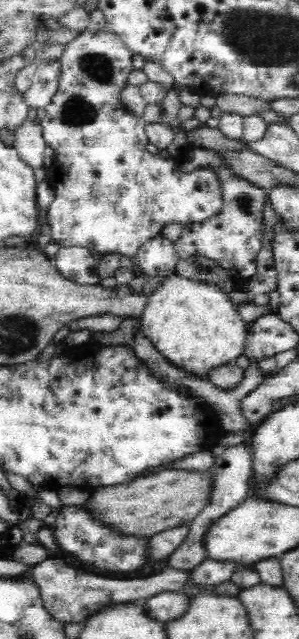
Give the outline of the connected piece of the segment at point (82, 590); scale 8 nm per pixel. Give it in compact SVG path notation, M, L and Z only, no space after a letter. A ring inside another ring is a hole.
M49 557L43 563L30 566L26 575L36 577L45 609L57 621L62 623L86 623L89 618L102 611L127 604L140 604L148 597L157 595L157 593L181 591L189 580L192 581L192 571L193 569L181 570L167 566L161 572L152 576L146 575L143 579L97 577L97 575L81 573L81 571L69 567L65 558Z

